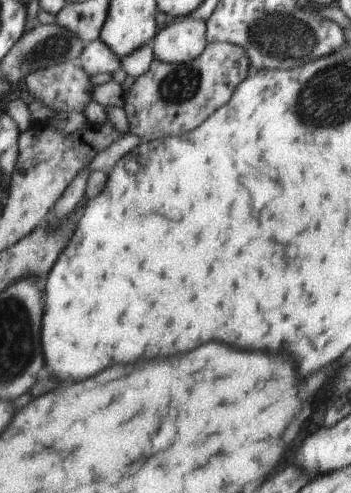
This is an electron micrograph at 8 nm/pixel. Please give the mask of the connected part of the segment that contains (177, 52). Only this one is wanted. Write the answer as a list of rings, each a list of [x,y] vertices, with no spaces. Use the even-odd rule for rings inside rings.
[[[181,18],[155,35],[153,55],[164,63],[186,63],[202,55],[209,44],[207,25],[202,19]]]

